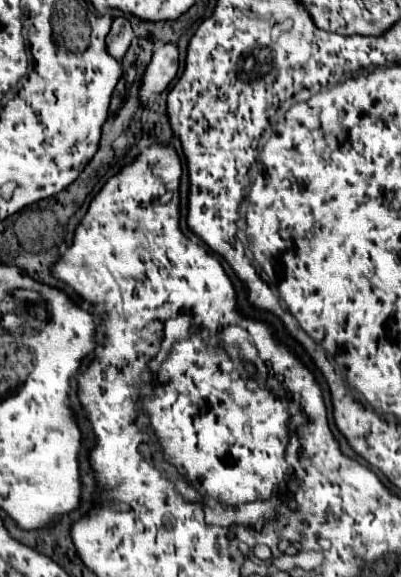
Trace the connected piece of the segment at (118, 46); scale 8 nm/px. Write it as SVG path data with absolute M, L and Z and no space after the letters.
M116 17L114 23L112 23L112 29L106 37L106 43L108 43L108 51L116 57L116 59L122 59L130 41L134 37L134 31L130 27L130 21L126 17Z

